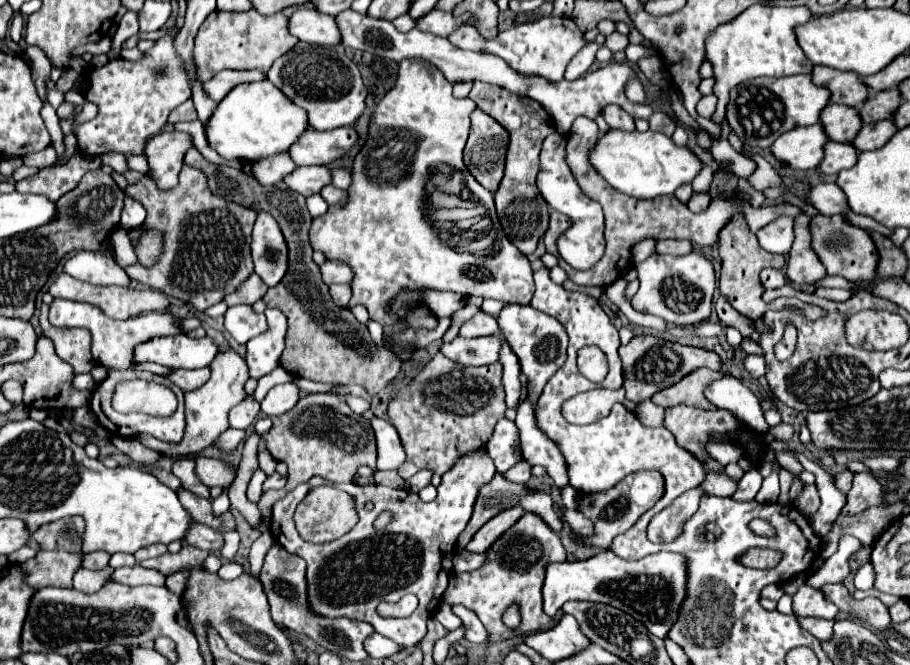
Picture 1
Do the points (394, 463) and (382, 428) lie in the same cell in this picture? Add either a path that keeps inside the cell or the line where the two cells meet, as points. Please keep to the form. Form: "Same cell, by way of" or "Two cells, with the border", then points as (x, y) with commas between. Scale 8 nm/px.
Same cell, by way of (388, 446)

